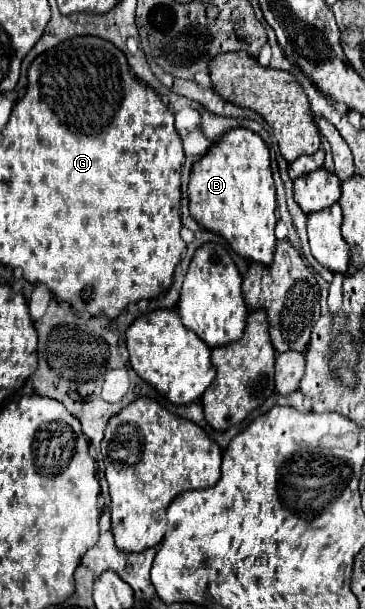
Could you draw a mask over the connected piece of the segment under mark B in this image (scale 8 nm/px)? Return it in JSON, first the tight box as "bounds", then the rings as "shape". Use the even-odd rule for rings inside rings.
{"bounds":[189,128,277,264],"shape":[[[247,128],[225,132],[209,152],[191,168],[189,180],[191,216],[207,230],[223,236],[231,248],[249,260],[271,264],[275,252],[277,202],[271,176],[271,158],[265,142]]]}

